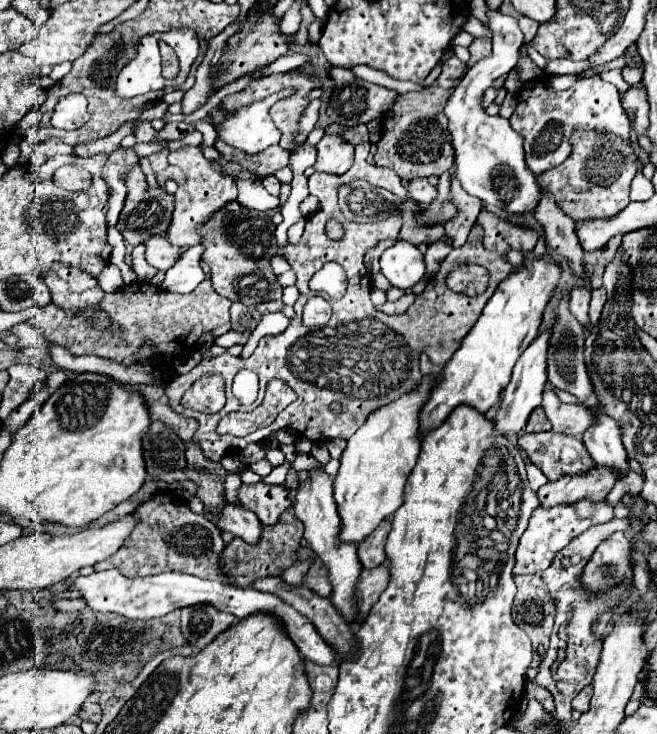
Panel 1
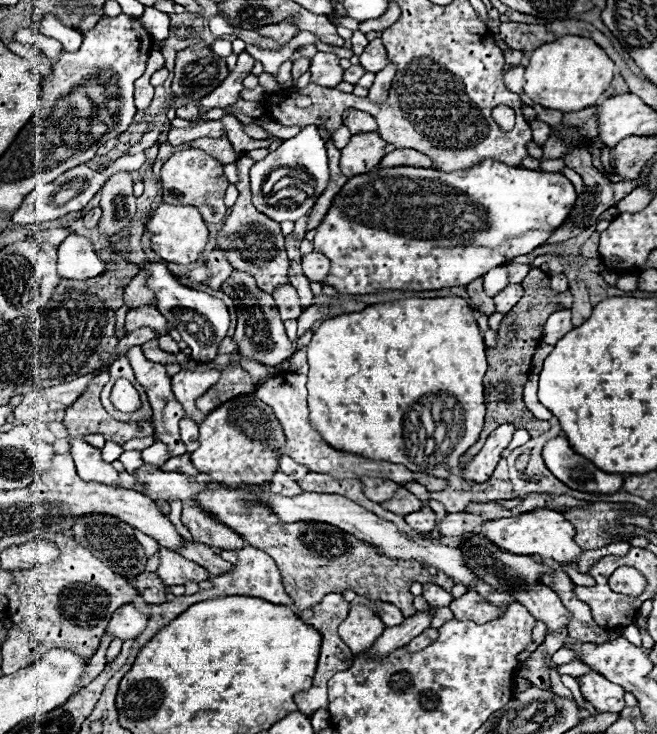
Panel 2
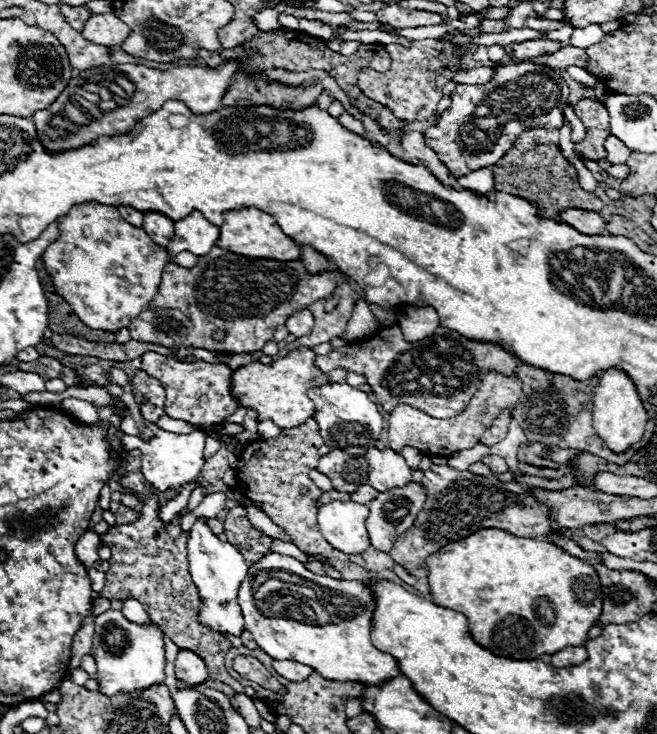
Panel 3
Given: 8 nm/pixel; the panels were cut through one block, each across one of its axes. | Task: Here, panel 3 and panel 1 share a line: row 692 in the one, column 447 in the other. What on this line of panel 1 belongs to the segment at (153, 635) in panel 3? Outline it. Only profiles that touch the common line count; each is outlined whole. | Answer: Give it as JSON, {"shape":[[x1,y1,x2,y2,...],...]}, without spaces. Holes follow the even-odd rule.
{"shape":[[488,10,488,16,492,30,492,52,488,58,478,60,466,72,444,108,452,134,452,146,456,152,456,178,462,182,462,188,468,194,480,198,486,206,494,206,506,212,532,212,540,202,540,186,536,182,536,176,526,170,522,136,510,130,510,122,506,118,488,116,480,106,484,90,498,76,508,74,516,66,520,58,522,30,516,18,504,16,498,10]]}

